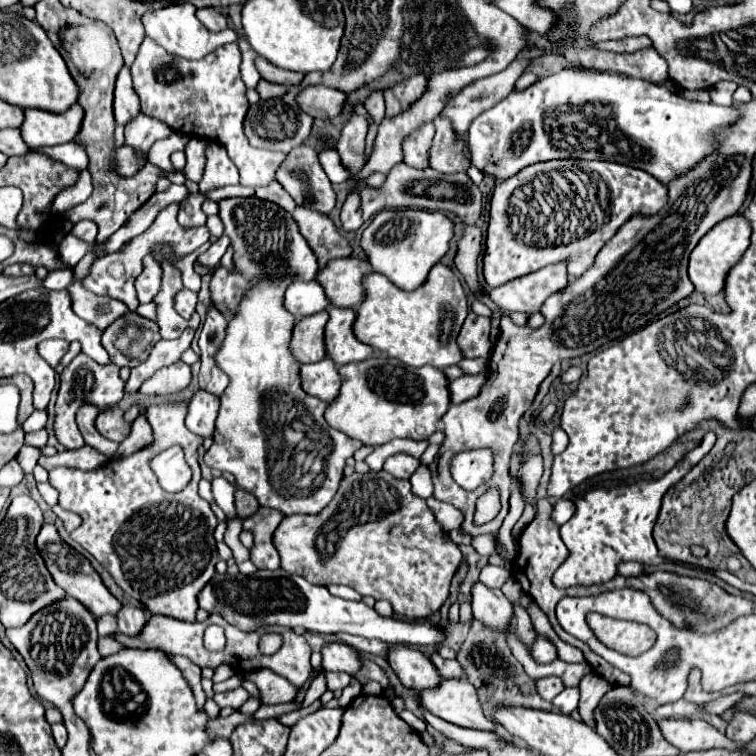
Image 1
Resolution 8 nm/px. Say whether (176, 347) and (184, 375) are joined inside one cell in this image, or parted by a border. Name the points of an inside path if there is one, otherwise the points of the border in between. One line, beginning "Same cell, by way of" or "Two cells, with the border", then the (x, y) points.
Two cells, with the border (139, 390), (141, 384), (144, 384), (145, 380), (151, 379), (161, 368), (169, 367), (170, 365), (173, 365), (174, 363), (181, 361)

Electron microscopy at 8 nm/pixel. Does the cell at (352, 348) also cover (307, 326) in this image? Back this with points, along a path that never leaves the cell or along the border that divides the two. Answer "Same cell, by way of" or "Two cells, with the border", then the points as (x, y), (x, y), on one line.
Two cells, with the border (326, 310), (329, 313), (329, 319), (325, 328), (325, 344), (327, 358)

